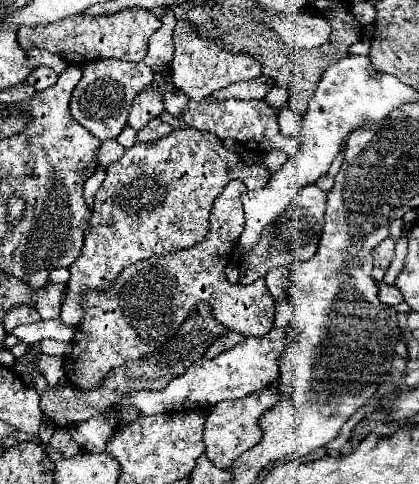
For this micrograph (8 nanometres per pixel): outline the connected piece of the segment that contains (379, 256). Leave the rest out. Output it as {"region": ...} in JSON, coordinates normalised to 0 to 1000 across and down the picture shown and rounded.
{"region":[[[933,490],[919,494],[919,498],[909,498],[909,502],[890,514],[890,564],[885,564],[885,568],[890,568],[890,576],[895,576],[900,585],[914,576],[928,543],[933,543],[933,535],[938,535],[938,527],[943,527],[943,498],[938,498]]]}

